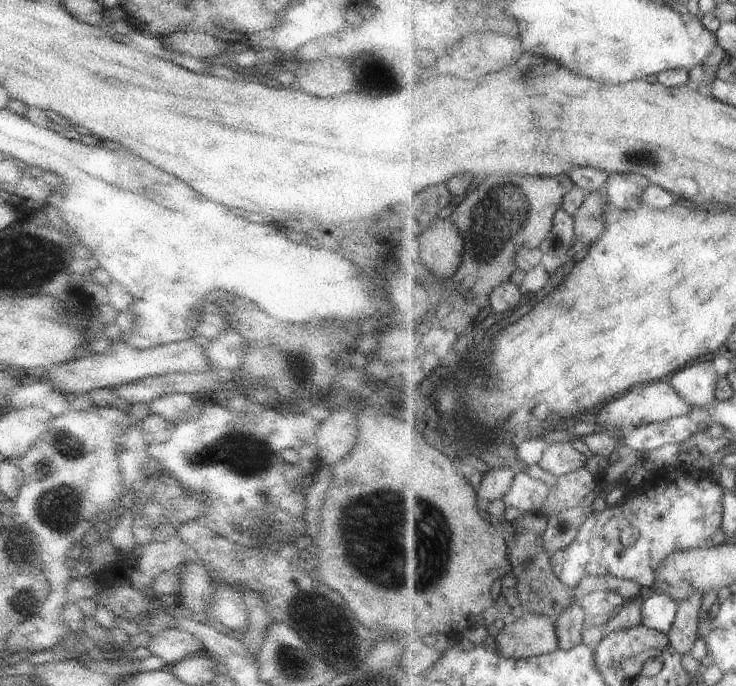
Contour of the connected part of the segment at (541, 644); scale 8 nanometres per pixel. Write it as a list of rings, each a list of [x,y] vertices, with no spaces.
[[[525,611],[521,618],[505,625],[494,639],[490,639],[491,645],[501,656],[508,659],[526,659],[553,652],[560,648],[555,620],[553,617]]]

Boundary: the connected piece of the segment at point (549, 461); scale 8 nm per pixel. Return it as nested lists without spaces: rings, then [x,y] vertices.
[[[561,441],[551,444],[537,464],[543,470],[560,477],[585,467],[587,458],[585,454],[579,453],[579,450],[573,448],[568,441]]]

